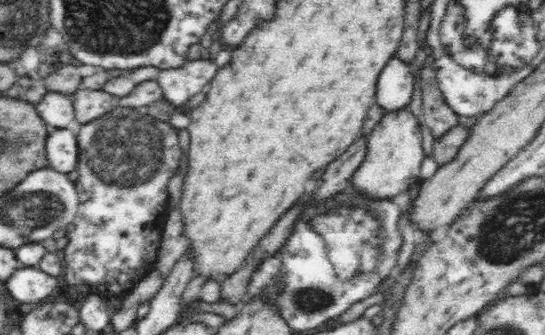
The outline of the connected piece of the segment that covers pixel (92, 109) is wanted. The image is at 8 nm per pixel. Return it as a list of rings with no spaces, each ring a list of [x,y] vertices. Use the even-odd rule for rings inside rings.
[[[77,89],[71,95],[75,120],[82,125],[104,116],[116,106],[116,98],[103,90]]]

